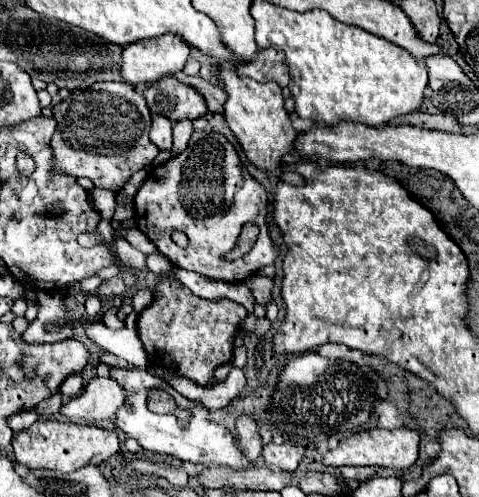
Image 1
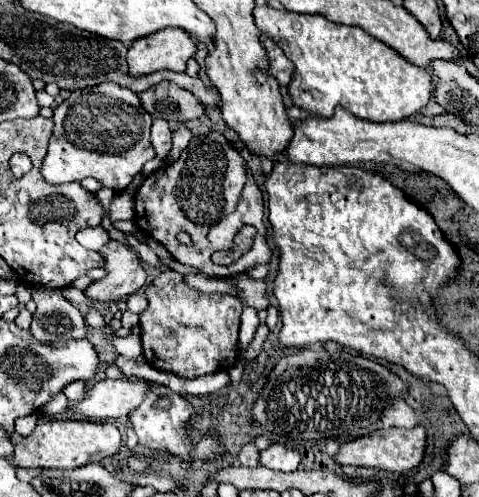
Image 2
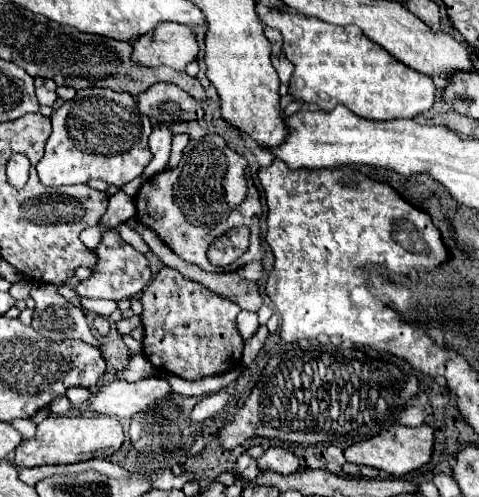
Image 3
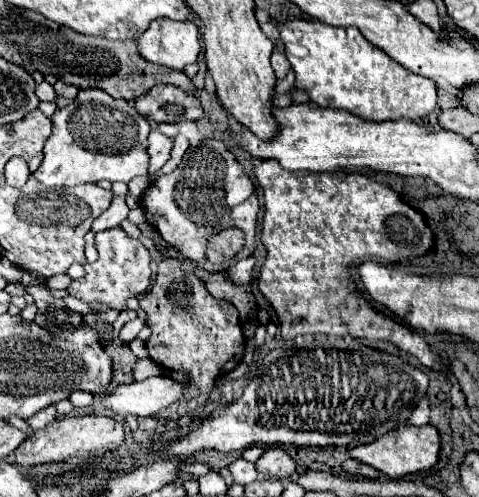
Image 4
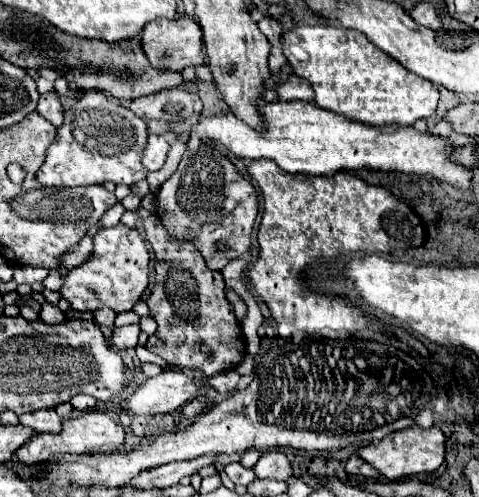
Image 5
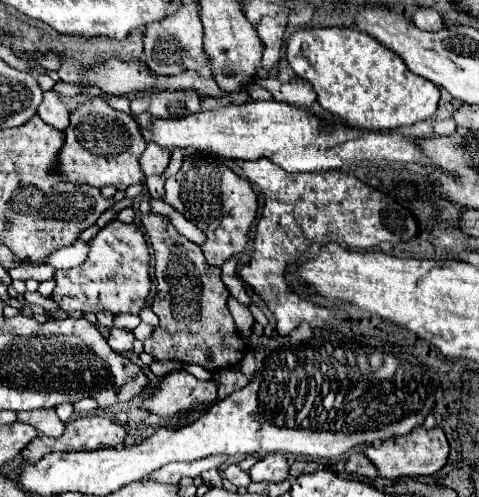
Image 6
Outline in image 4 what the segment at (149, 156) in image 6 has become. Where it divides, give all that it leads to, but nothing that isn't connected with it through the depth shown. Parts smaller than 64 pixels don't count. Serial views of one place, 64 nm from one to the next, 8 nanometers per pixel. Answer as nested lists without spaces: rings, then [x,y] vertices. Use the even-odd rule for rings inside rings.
[[[152,128],[150,136],[148,136],[148,154],[150,154],[150,170],[148,174],[156,174],[166,160],[170,158],[170,150],[172,150],[172,140],[164,134],[160,134],[157,128]]]

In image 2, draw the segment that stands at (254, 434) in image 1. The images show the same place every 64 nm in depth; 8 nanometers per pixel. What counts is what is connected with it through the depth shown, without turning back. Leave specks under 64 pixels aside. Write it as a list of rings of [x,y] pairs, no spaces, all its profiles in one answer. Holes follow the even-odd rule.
[[[246,444],[240,454],[238,454],[238,462],[240,466],[246,466],[246,468],[256,468],[258,466],[258,450],[254,444]]]

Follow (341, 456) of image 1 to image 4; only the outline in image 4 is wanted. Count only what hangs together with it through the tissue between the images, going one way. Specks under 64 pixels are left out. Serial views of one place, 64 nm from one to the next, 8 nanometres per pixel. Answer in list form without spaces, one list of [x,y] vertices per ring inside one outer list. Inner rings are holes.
[[[400,426],[392,432],[388,432],[386,436],[376,438],[370,444],[364,444],[364,446],[350,450],[350,456],[380,470],[380,472],[384,472],[388,478],[396,480],[396,478],[402,478],[406,474],[428,470],[438,462],[438,458],[440,458],[440,434],[434,426],[422,426],[422,428]]]

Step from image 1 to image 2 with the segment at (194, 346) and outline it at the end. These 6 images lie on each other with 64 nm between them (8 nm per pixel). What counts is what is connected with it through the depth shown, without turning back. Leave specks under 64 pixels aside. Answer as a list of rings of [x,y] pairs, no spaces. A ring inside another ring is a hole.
[[[164,270],[146,288],[148,308],[140,314],[144,358],[158,370],[196,378],[230,370],[238,362],[238,326],[242,302],[230,294],[204,294],[186,284],[182,274]]]

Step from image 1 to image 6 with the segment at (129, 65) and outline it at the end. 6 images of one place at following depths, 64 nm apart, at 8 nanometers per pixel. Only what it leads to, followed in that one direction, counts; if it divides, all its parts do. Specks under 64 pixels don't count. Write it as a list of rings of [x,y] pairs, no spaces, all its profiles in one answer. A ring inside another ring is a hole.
[[[198,2],[182,4],[174,14],[156,20],[144,28],[144,58],[148,68],[156,74],[174,76],[184,70],[200,70],[210,58],[202,48],[202,22]]]

